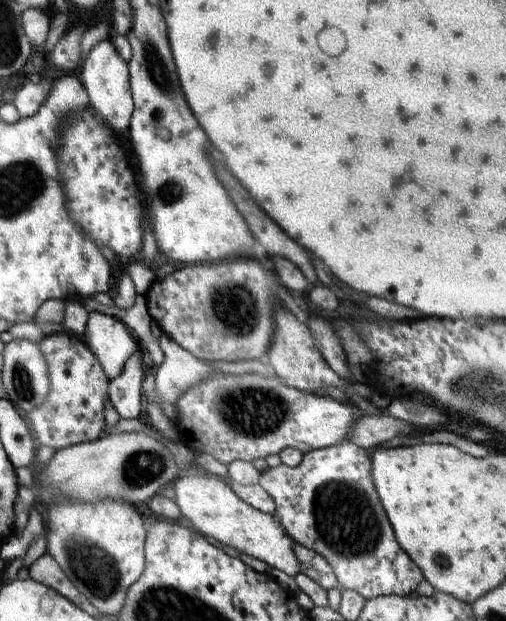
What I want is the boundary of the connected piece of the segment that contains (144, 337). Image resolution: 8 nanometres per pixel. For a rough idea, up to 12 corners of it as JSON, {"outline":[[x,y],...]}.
{"outline":[[137,295],[126,311],[88,298],[88,313],[117,317],[148,352],[154,367],[164,361],[158,339],[150,330],[152,319],[145,296]]}

